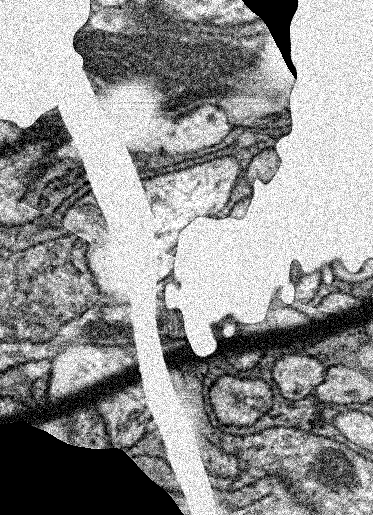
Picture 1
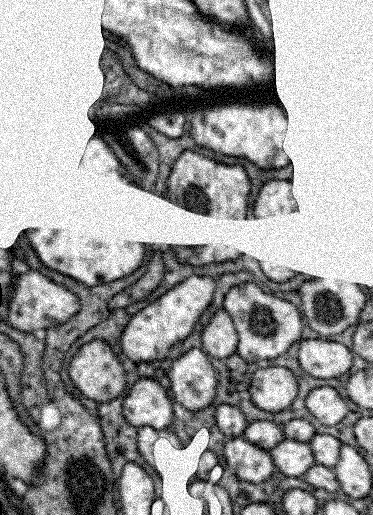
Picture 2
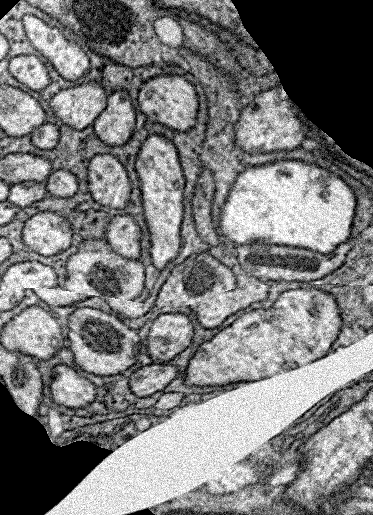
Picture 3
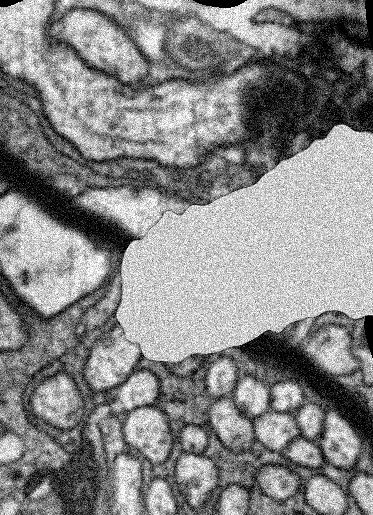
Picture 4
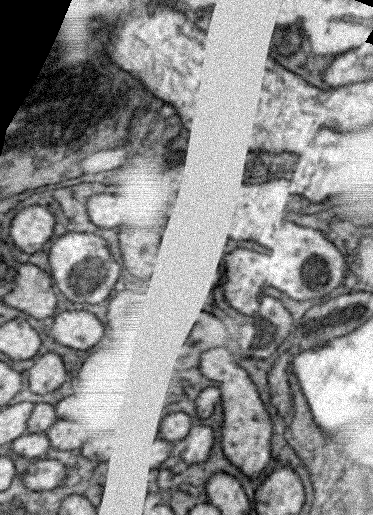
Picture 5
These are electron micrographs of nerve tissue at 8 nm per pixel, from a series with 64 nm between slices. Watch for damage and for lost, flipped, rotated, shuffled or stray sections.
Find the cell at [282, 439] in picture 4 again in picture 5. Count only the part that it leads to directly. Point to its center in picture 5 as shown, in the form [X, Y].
[66, 436]

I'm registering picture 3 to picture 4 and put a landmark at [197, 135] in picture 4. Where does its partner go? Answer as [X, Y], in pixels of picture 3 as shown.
[308, 471]

